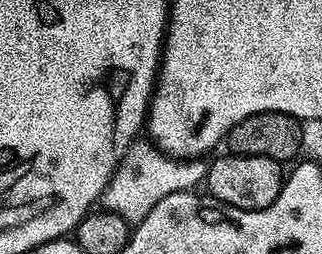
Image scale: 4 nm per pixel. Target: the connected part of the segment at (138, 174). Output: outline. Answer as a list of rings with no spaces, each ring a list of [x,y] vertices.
[[[139,138],[121,153],[116,170],[102,195],[101,207],[105,211],[115,212],[130,225],[137,226],[141,220],[148,218],[148,214],[152,214],[160,198],[197,189],[205,181],[207,167],[207,161],[202,158],[176,160],[171,156],[164,156],[149,139]]]

